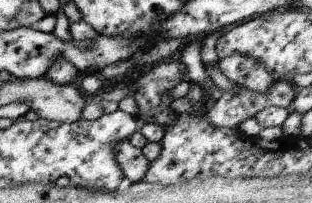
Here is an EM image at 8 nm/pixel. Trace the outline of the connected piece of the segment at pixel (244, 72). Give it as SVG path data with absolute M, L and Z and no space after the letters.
M233 54L218 60L218 69L227 79L249 91L264 94L272 87L272 75L253 58Z

